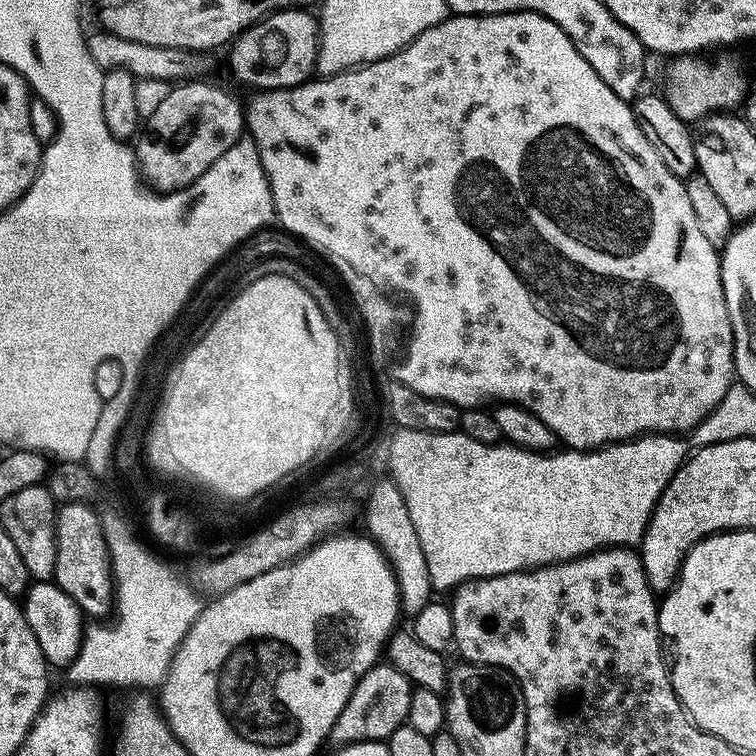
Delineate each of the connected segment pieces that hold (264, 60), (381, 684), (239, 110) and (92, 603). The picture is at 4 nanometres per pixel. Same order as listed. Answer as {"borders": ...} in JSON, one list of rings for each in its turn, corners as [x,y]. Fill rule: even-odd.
{"borders":[[[[283,8],[280,12],[273,12],[271,16],[266,16],[262,20],[257,20],[251,27],[245,28],[231,45],[233,56],[232,60],[236,63],[236,76],[244,84],[253,84],[256,90],[271,90],[274,88],[292,88],[295,84],[302,84],[313,75],[312,67],[315,69],[318,64],[318,20],[315,15],[312,16],[304,8]]],[[[378,662],[354,686],[354,694],[342,706],[342,714],[338,714],[338,722],[334,722],[331,743],[336,746],[356,744],[360,740],[387,741],[394,730],[406,723],[410,714],[410,698],[414,685],[406,674],[387,662]]],[[[204,78],[177,83],[169,90],[166,98],[158,102],[158,110],[146,118],[142,131],[135,137],[134,155],[139,175],[153,190],[166,193],[187,188],[214,161],[222,158],[245,131],[246,112],[242,104],[218,85],[200,79]]],[[[64,502],[55,513],[54,583],[80,607],[88,618],[104,618],[114,608],[114,583],[106,543],[102,540],[97,509],[88,502]]]]}

